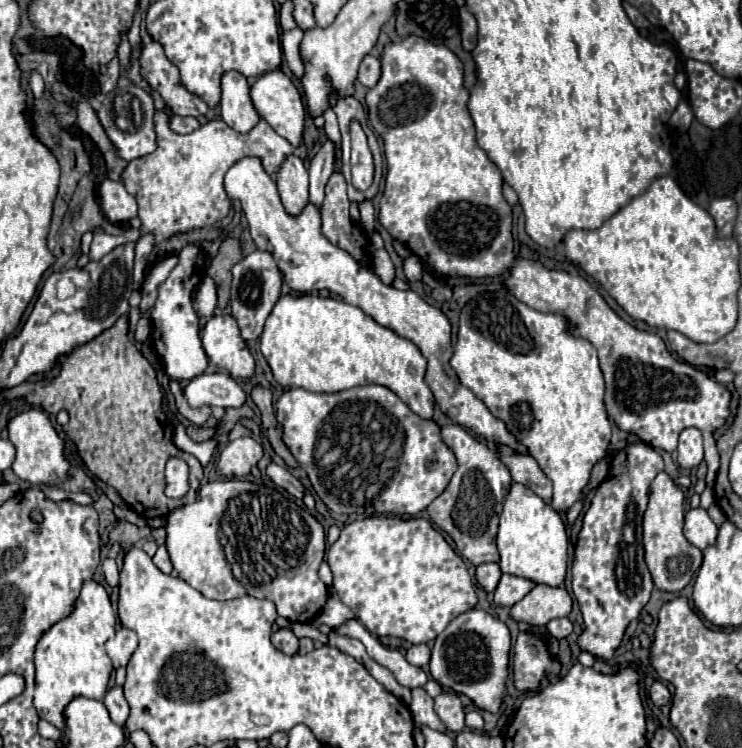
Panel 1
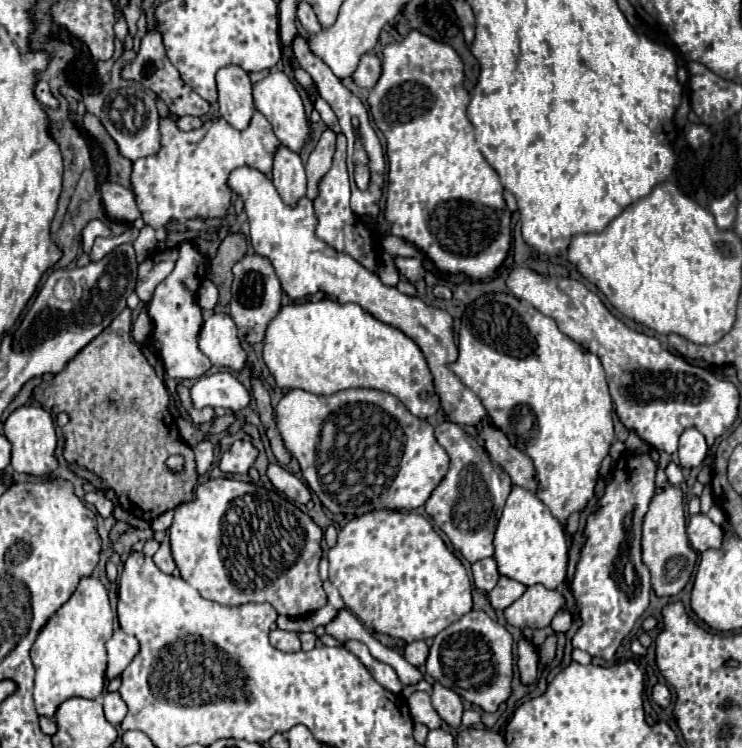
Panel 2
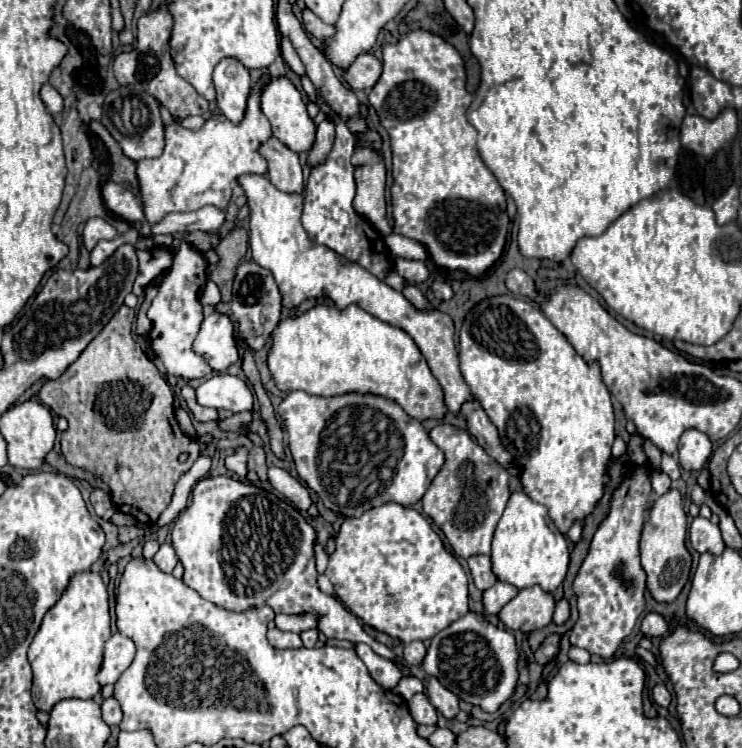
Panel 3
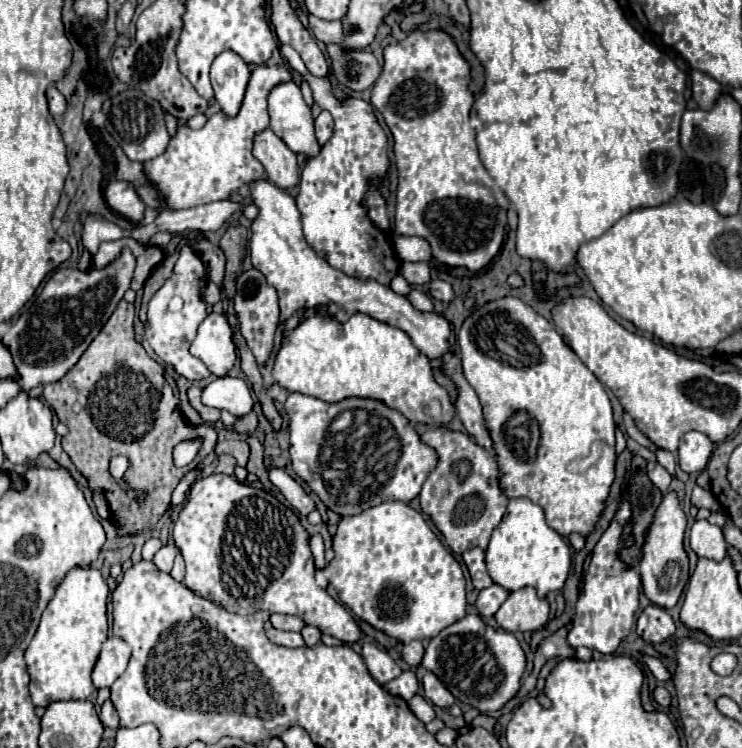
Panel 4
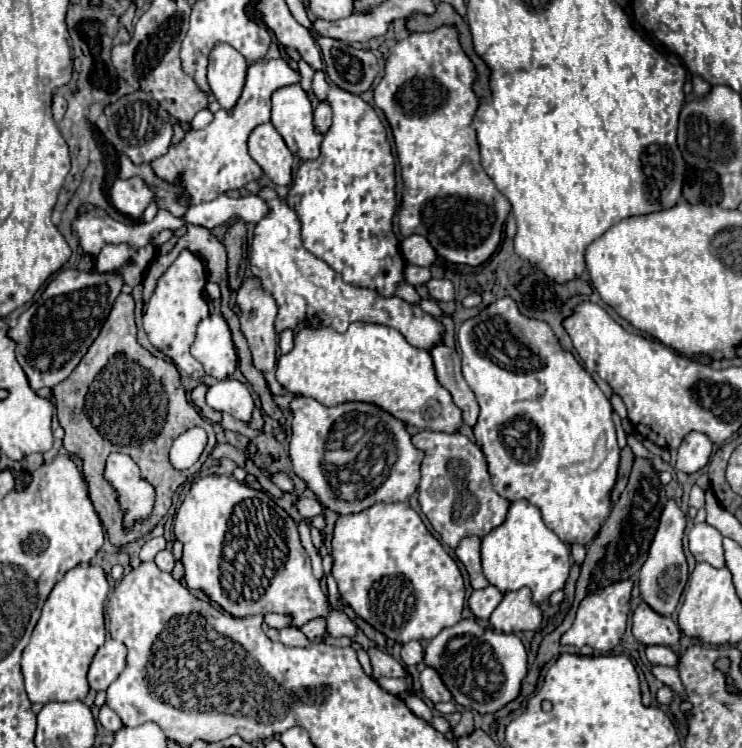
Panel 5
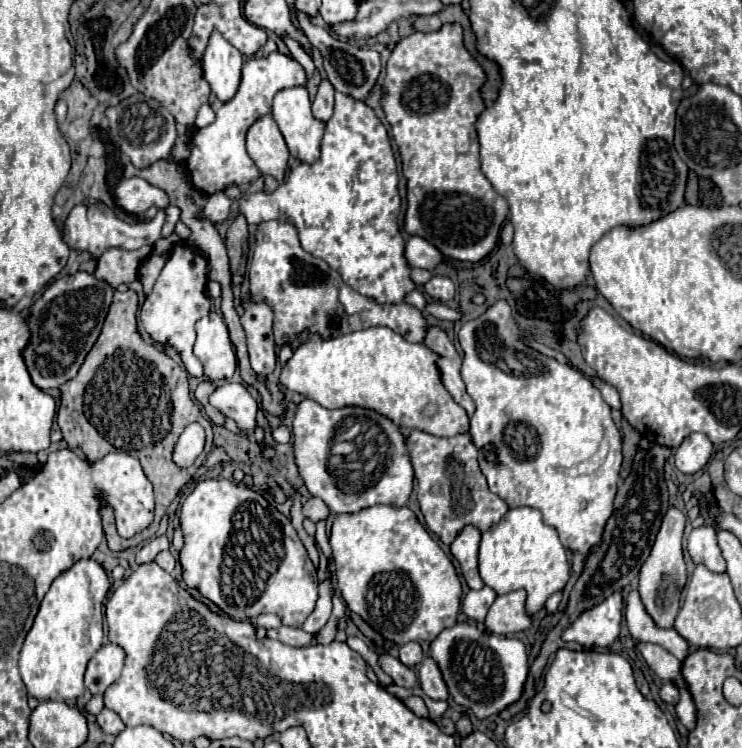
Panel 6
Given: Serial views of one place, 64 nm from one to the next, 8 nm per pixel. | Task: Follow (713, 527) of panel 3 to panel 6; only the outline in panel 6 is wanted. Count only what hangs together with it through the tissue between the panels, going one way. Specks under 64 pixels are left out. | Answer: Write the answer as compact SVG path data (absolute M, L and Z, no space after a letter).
M708 526L694 528L688 536L688 552L694 564L704 564L712 572L726 572L726 560L716 544L716 532Z

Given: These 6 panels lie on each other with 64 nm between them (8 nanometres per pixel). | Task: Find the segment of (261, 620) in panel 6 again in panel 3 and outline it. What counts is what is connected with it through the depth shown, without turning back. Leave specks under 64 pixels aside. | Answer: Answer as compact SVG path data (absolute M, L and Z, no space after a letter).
M276 614L274 624L276 624L276 628L280 628L280 630L288 630L288 632L296 632L296 634L300 634L300 632L304 632L304 630L308 630L308 628L316 628L317 620L318 616L310 614Z

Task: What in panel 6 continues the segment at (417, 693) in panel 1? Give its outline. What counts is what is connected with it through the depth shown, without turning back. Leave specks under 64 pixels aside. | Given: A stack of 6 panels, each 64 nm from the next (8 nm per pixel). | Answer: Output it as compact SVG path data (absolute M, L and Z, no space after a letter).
M408 696L408 698L404 700L404 704L406 704L412 712L416 712L416 716L428 718L428 708L426 708L426 704L424 704L424 700L422 700L420 696Z

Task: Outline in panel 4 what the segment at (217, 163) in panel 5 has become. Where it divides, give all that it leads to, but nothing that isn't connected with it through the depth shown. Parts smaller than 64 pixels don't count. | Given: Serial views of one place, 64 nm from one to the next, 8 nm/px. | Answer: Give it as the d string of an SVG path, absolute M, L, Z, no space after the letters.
M260 64L252 70L250 82L244 94L244 102L236 116L224 116L216 112L208 118L206 126L192 130L180 126L178 134L170 140L166 152L158 158L144 162L148 178L158 186L166 198L166 206L172 210L192 208L208 202L228 198L234 190L264 176L262 164L252 156L252 138L262 128L268 128L268 94L276 84L290 82L292 74L284 66Z

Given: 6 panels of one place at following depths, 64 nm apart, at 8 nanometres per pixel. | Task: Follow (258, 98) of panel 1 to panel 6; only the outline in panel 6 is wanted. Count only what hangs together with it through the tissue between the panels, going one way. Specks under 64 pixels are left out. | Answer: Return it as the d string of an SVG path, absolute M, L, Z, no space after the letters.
M294 86L294 88L286 88L280 90L274 96L274 104L272 104L272 116L288 144L288 150L292 150L292 154L300 160L300 162L316 162L320 158L320 140L324 134L326 124L318 118L314 118L312 110L310 110L310 98L308 98L308 90L304 86Z

